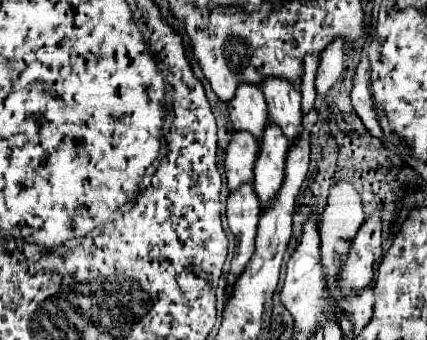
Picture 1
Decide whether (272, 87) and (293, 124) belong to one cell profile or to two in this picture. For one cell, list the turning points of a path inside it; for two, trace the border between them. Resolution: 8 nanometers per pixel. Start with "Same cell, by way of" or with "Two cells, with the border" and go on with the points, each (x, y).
Same cell, by way of (286, 104)

